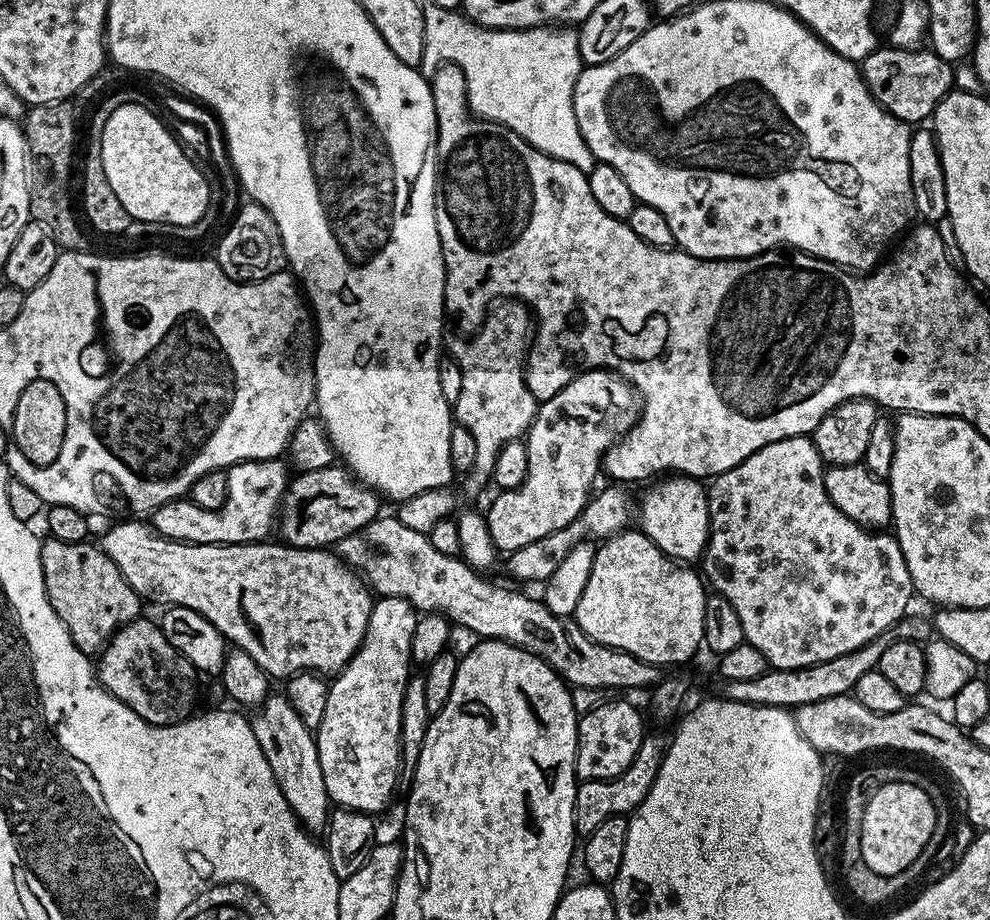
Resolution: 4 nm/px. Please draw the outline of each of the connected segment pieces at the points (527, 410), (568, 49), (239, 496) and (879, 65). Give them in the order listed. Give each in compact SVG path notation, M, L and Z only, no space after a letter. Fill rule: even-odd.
M505 299L497 303L484 317L484 325L481 328L467 338L460 338L452 348L451 355L462 370L462 394L458 394L458 402L454 406L454 420L459 427L470 430L478 449L474 466L467 477L472 488L480 488L484 483L487 485L491 481L494 462L502 446L521 439L536 417L538 400L532 397L532 392L524 381L524 355L528 352L528 335L531 332L533 335L534 320L529 309L519 300Z
M433 2L424 4L424 60L439 65L441 61L456 64L466 78L468 106L473 116L492 120L514 130L527 144L553 156L555 160L570 162L578 170L589 173L598 161L578 130L574 114L574 86L580 77L580 38L571 27L542 28L484 28L467 19L463 11L443 9Z
M280 458L275 460L243 460L242 463L234 464L231 468L227 469L228 481L226 482L226 502L222 502L222 506L217 512L214 510L202 510L202 506L194 506L192 501L187 498L171 500L169 504L164 504L151 513L151 527L154 529L157 536L164 536L168 540L184 540L188 544L255 544L257 542L267 541L269 539L268 531L270 531L271 528L273 531L274 525L277 523L280 502L284 499L284 491L288 489L290 476L289 473L284 473L284 468L286 469L285 461Z
M877 46L859 65L859 69L872 97L890 114L894 114L894 118L909 126L916 126L919 120L927 121L938 102L942 102L946 93L954 88L953 65L924 46Z

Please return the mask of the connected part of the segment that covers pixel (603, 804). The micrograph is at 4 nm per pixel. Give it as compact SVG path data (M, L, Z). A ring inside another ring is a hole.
M645 735L638 754L634 754L634 762L609 780L581 780L576 785L574 794L574 826L577 837L583 838L594 834L606 818L615 816L628 816L639 808L641 802L650 794L654 782L658 778L660 764L664 760L664 753L667 752L669 741L663 740L660 736Z

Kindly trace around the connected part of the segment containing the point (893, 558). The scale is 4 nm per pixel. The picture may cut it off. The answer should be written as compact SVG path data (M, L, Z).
M795 436L762 446L762 450L738 462L738 466L715 477L708 488L710 530L708 531L708 544L704 547L702 557L703 575L711 591L715 595L726 598L726 602L734 606L734 611L742 621L745 641L750 646L754 646L754 650L762 650L762 654L768 659L773 669L813 667L818 663L828 662L844 654L850 654L852 651L858 651L860 647L865 647L879 635L895 629L896 625L905 618L908 603L911 602L912 596L914 597L910 570L906 566L906 558L902 558L902 550L898 546L895 535L885 534L880 530L869 531L858 522L846 518L846 514L842 514L842 510L838 510L838 506L834 506L834 502L830 502L826 494L825 471L826 465L821 460L818 450L812 445L811 439L808 436Z

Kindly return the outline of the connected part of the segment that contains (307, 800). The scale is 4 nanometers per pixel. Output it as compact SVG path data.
M269 694L263 704L255 709L251 722L254 738L258 738L258 746L262 746L262 754L266 754L266 762L270 762L270 770L290 810L309 833L316 834L319 828L321 831L328 823L330 801L326 782L322 778L322 762L318 762L313 729L298 718L294 706L290 706L284 694Z

